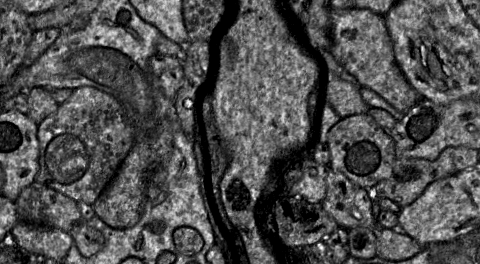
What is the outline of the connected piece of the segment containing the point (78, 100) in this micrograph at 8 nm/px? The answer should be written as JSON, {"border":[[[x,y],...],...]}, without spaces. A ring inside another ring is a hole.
{"border":[[[80,87],[38,126],[39,172],[35,182],[76,202],[93,205],[116,175],[135,143],[122,105],[94,87]]]}

